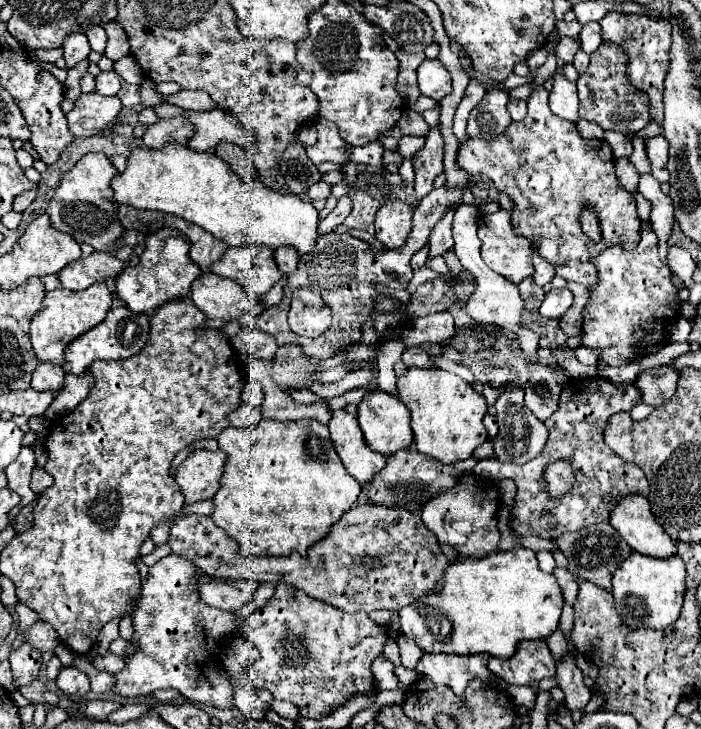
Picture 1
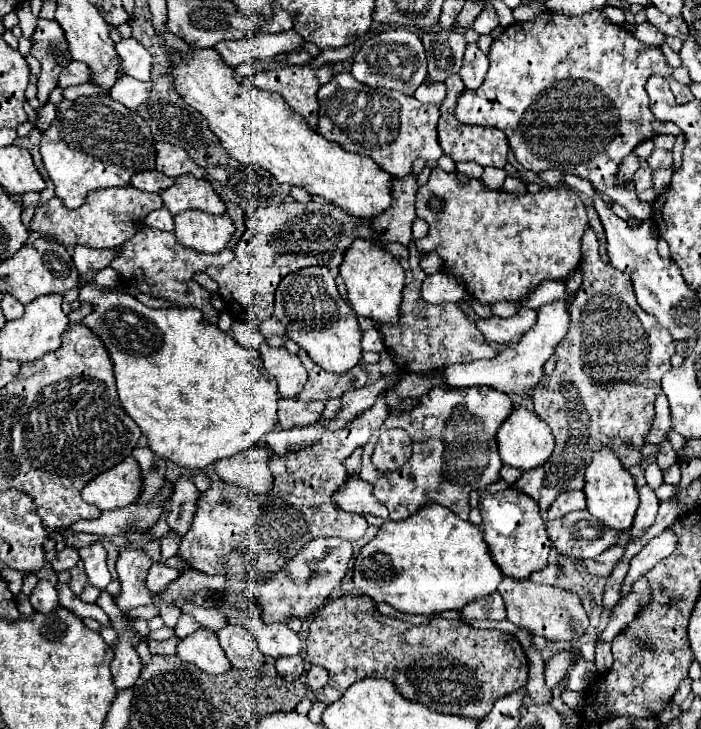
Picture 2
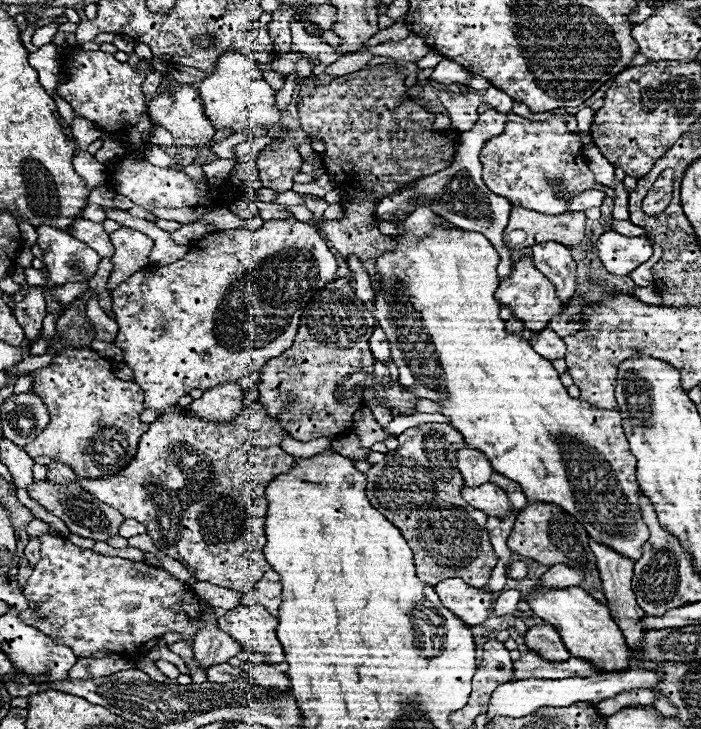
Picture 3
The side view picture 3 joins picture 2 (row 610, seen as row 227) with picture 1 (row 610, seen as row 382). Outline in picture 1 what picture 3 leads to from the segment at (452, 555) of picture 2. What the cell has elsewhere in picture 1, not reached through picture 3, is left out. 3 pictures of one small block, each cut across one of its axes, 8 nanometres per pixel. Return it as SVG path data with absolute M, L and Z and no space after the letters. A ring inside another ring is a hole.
M518 546L486 558L458 558L446 568L444 584L432 596L400 610L400 630L424 652L488 654L508 660L524 640L546 640L562 614L562 588L554 574L538 568L536 552Z

